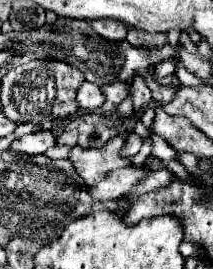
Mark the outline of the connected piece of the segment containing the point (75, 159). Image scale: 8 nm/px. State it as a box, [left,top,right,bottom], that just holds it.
[69,137,129,185]

